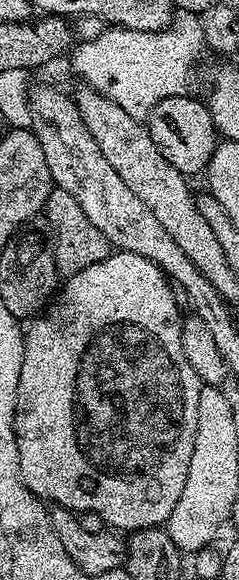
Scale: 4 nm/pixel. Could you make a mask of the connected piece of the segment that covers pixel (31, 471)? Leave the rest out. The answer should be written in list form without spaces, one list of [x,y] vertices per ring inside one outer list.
[[[116,250],[102,262],[94,262],[94,266],[86,266],[86,270],[67,277],[55,299],[29,323],[32,324],[29,328],[27,325],[22,374],[18,378],[16,391],[16,445],[20,477],[38,499],[77,514],[93,512],[98,519],[105,520],[108,523],[105,525],[112,530],[167,525],[170,510],[174,510],[186,486],[186,470],[190,470],[190,454],[194,454],[194,434],[198,426],[198,394],[202,387],[198,374],[194,374],[182,350],[181,323],[182,312],[174,304],[170,280],[165,272],[154,262],[142,258],[142,254]]]

